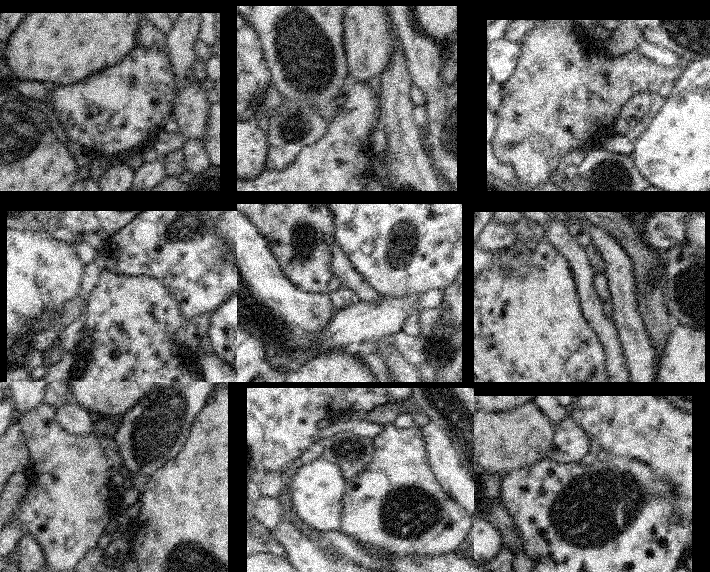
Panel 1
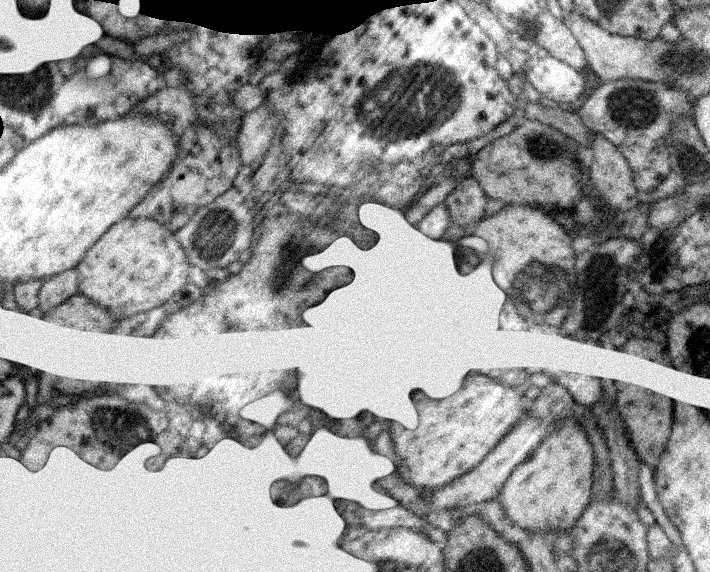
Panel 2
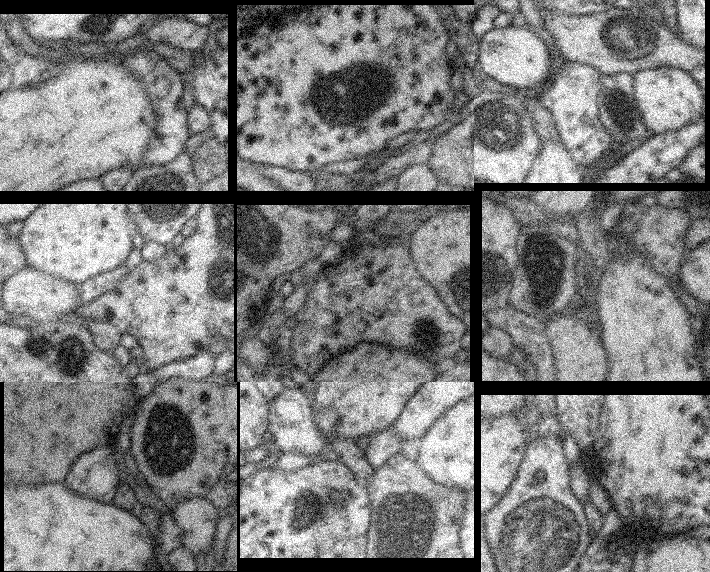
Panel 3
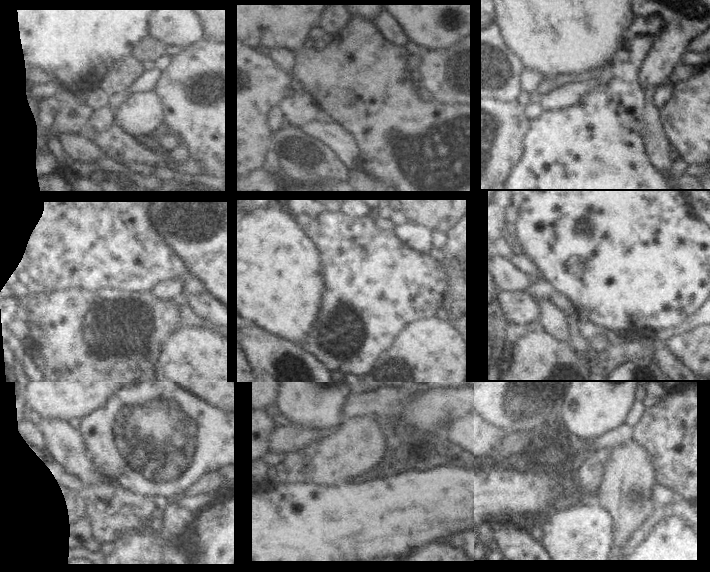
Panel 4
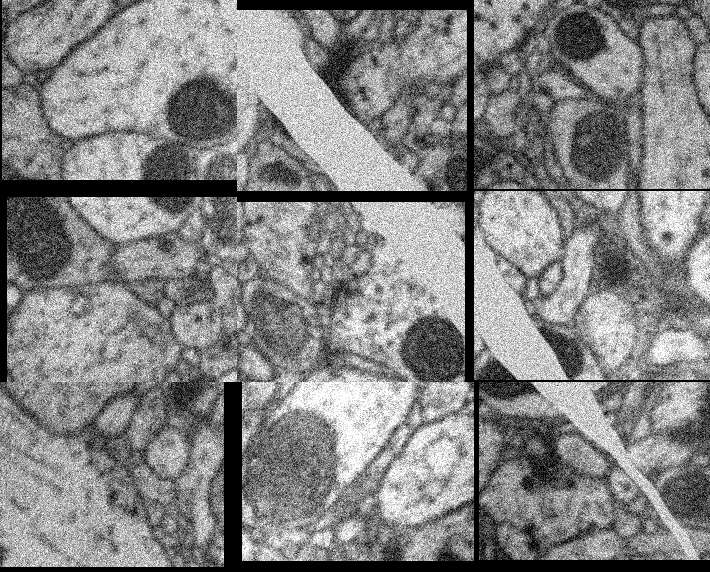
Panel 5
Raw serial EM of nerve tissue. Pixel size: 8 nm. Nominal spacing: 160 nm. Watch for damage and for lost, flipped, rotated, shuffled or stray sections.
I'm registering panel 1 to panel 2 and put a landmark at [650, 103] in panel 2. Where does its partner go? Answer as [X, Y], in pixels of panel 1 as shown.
[398, 516]

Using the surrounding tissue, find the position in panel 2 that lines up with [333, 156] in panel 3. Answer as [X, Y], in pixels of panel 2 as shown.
[389, 171]

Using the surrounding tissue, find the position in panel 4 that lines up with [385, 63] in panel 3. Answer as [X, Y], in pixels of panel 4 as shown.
[628, 263]

